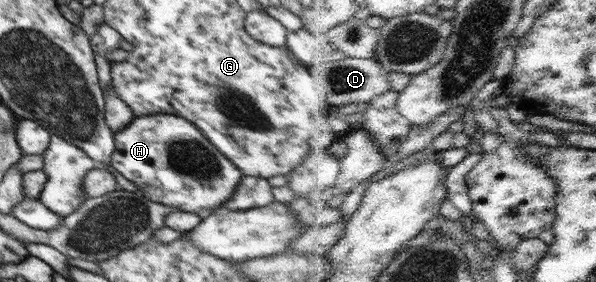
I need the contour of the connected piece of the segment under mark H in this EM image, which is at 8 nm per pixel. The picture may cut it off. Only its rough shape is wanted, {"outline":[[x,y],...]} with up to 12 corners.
{"outline":[[134,116],[111,165],[202,217],[244,176],[195,124]]}

